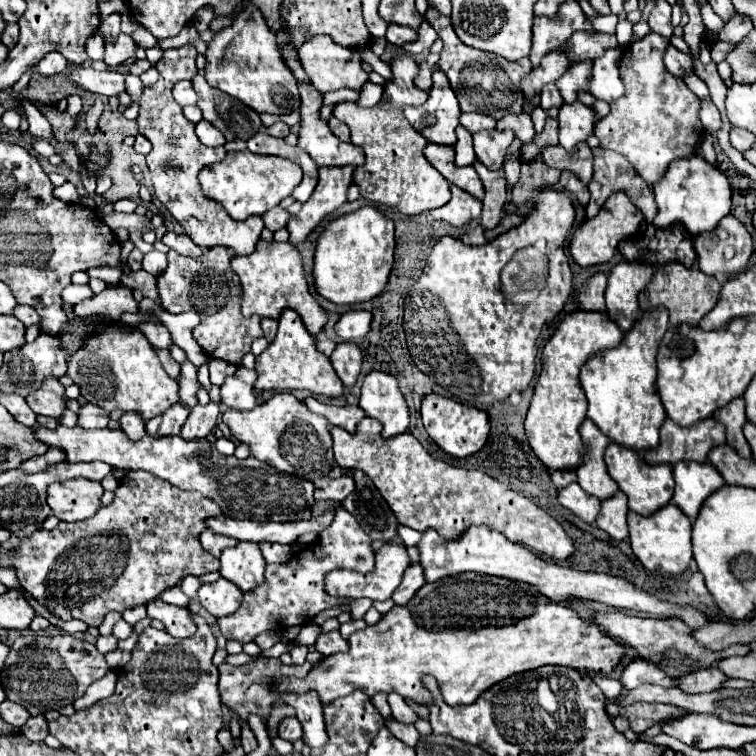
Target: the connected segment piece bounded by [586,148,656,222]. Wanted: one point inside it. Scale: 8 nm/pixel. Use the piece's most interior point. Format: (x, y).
(612, 174)

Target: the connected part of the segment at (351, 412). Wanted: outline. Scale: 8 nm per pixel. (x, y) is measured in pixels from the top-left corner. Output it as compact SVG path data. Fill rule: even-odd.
M306 398L306 406L310 412L324 416L332 426L340 426L350 434L354 434L356 424L366 416L360 410L360 406L332 406L332 404L322 404L316 398Z

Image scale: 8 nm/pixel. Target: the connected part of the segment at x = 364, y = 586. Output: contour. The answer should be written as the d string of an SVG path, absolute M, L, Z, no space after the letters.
M388 544L376 552L376 568L370 574L360 574L352 570L334 570L326 576L326 592L332 596L348 596L348 598L372 598L372 600L388 600L402 580L402 572L408 568L408 554L404 546Z

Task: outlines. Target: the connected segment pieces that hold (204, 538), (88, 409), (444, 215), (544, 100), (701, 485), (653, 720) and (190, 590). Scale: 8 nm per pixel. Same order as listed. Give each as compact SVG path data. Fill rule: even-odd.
M208 528L200 534L200 542L202 542L202 548L204 548L206 552L210 552L214 558L220 558L221 552L226 546L234 546L234 544L238 544L238 540L234 540L234 538L226 538L226 536L216 534L216 532L208 530Z
M86 404L78 412L78 426L84 428L106 428L108 422L110 422L110 414L106 414L106 410L102 410L100 406Z
M450 184L450 190L452 190L450 202L444 204L442 208L430 210L434 220L442 220L442 222L448 222L452 226L462 226L462 224L466 224L466 222L470 222L470 220L480 216L480 210L482 210L482 202L480 200L476 200L474 196L462 192L454 184Z
M548 84L542 88L542 94L540 94L540 108L542 110L550 110L550 108L560 108L564 102L562 102L562 96L558 92L558 88L554 84Z
M678 462L678 464L674 464L674 480L676 480L676 488L674 488L674 498L672 500L690 520L696 520L704 500L710 494L714 494L718 488L724 486L722 476L718 474L718 470L710 462L704 462L704 464L698 464L698 462Z
M610 702L606 706L606 714L610 718L616 718L616 716L626 716L630 720L630 728L638 734L642 734L644 730L648 730L650 726L654 724L662 724L664 720L668 718L676 718L676 716L682 716L682 710L680 708L674 708L674 706L668 706L668 704L644 704L644 702L636 702L628 708L620 706L620 704L614 704Z
M188 575L181 581L181 590L186 594L189 598L194 598L197 596L197 592L201 587L201 582L198 577Z

